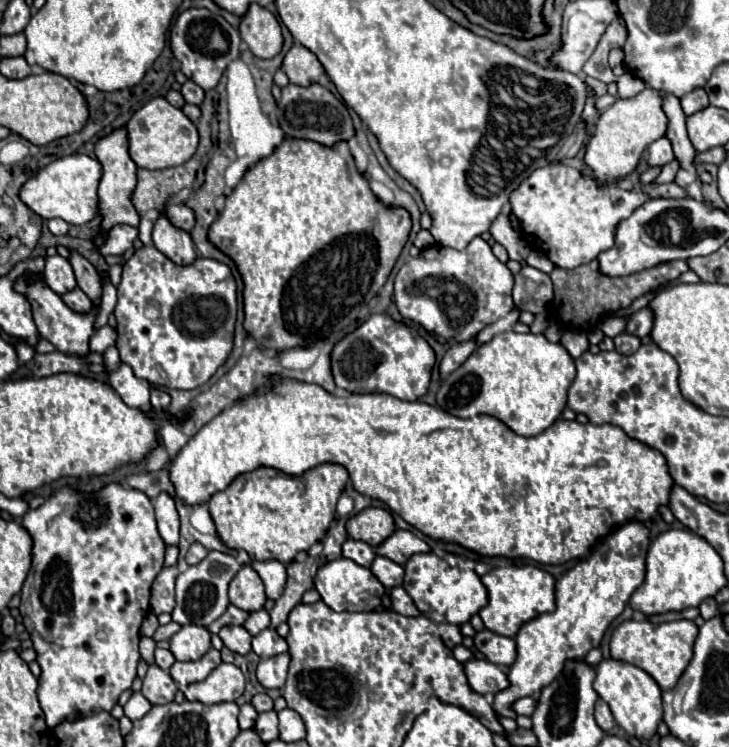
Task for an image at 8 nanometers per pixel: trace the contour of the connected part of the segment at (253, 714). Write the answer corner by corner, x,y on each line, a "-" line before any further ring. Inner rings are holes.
244,704
244,706
240,706
238,724
240,724
242,730
246,730
246,728
254,728
256,718
258,718
258,712
256,712
256,708
254,708
252,704

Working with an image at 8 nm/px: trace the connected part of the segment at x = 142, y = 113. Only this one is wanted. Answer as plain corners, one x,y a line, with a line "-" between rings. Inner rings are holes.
158,96
152,98
148,104
144,104
126,124
128,132
128,152
130,158
138,168
146,170
160,170
184,164
198,148
198,130
188,120
188,116
174,108
166,98

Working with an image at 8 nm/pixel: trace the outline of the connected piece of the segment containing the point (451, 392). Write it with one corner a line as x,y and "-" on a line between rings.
502,332
478,346
474,354
442,382
436,402
452,416
472,418
476,414
488,414
520,436
536,436
560,418
574,376
574,358
562,344
548,342
544,334

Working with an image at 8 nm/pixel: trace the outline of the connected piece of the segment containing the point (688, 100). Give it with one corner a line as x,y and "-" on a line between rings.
694,88
692,92
688,92
680,98
680,104
682,104
684,114
692,116
692,114
704,110
706,106
710,106
710,100
708,100
708,94
704,88

